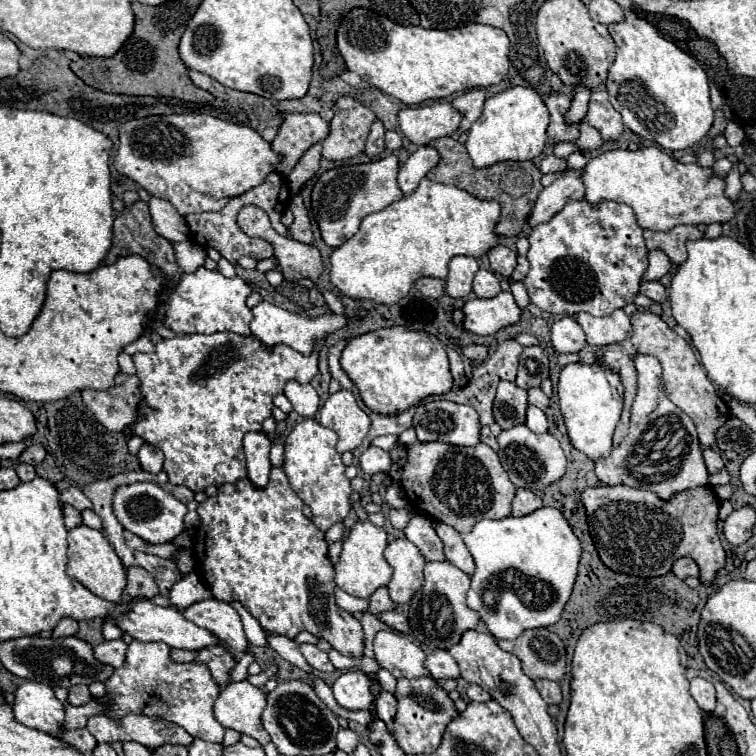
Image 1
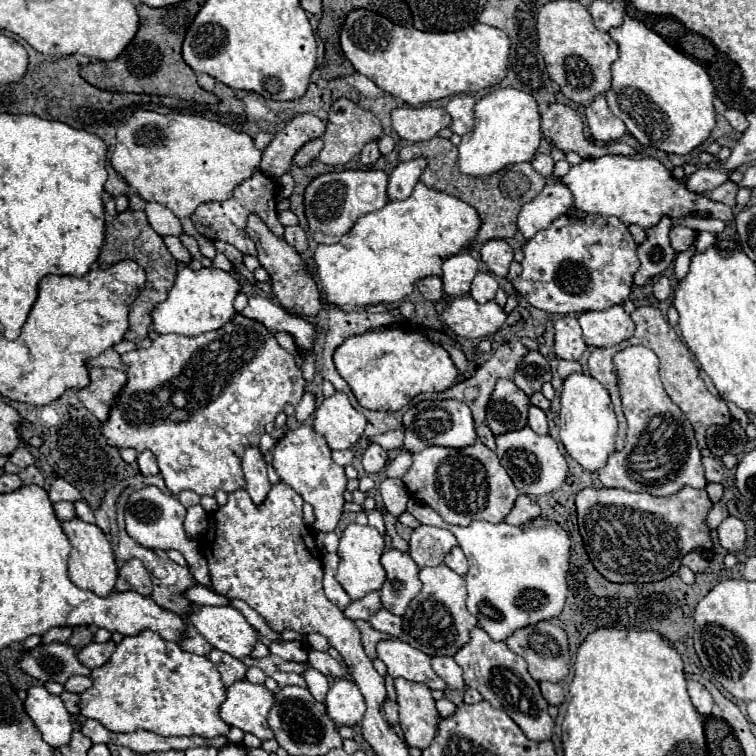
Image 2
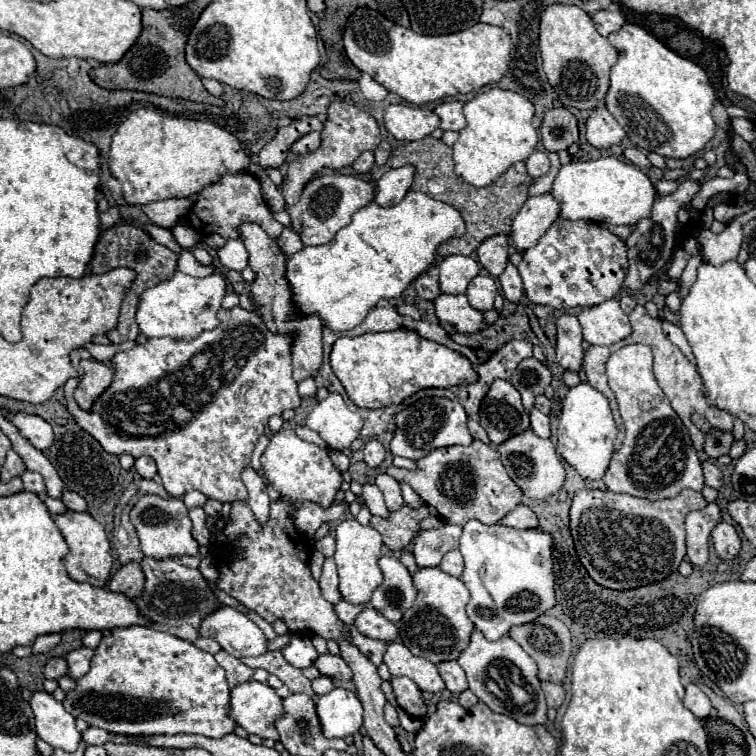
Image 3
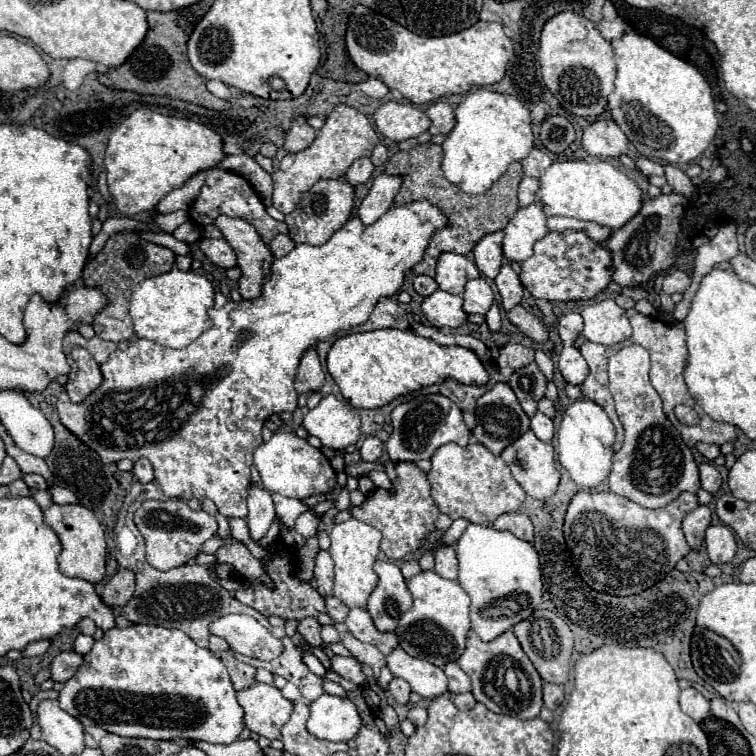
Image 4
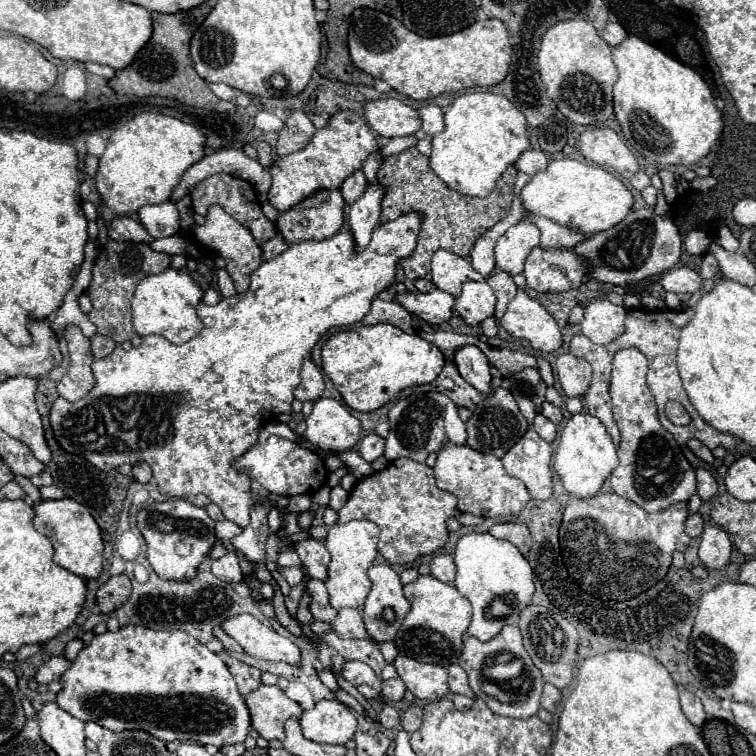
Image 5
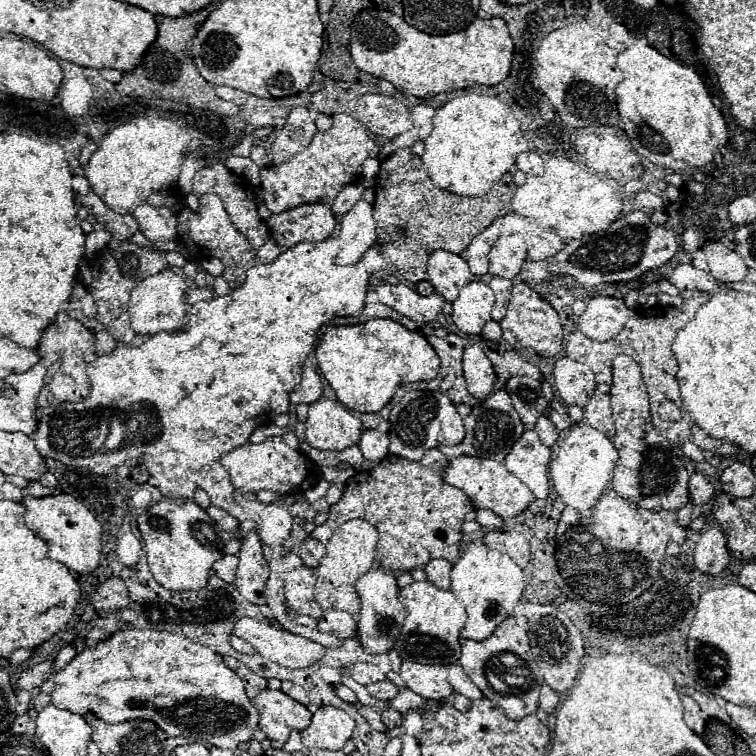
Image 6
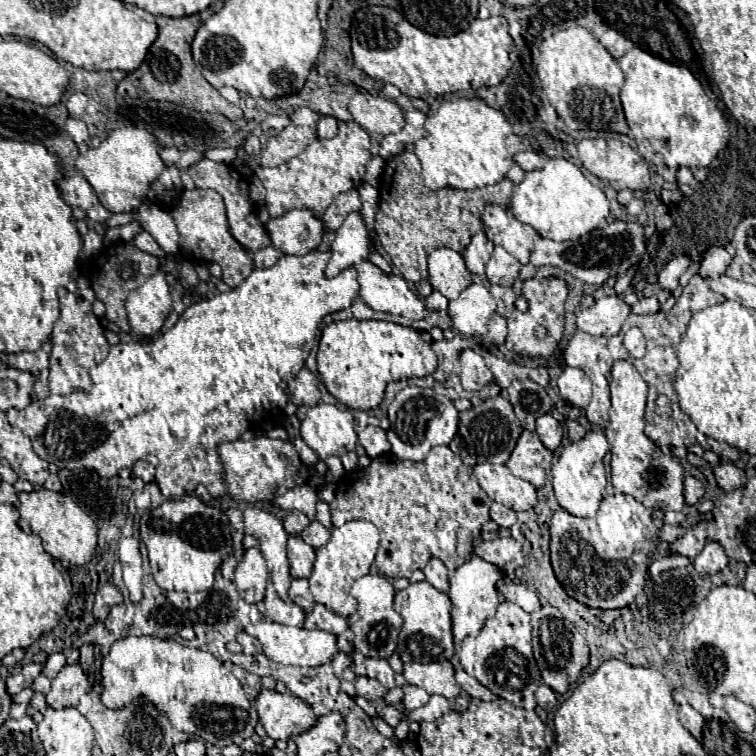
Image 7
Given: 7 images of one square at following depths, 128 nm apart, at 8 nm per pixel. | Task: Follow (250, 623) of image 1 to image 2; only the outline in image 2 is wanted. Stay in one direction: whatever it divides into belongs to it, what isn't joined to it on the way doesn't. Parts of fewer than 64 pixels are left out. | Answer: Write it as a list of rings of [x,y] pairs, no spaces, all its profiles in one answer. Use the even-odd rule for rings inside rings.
[[[194,586],[186,592],[186,596],[190,598],[192,604],[198,604],[198,606],[204,606],[204,604],[210,604],[210,606],[226,606],[228,604],[228,598],[216,594],[216,592],[210,592],[208,588],[204,586]],[[292,640],[292,642],[272,642],[270,652],[282,660],[290,662],[306,662],[308,660],[308,646],[304,640]]]

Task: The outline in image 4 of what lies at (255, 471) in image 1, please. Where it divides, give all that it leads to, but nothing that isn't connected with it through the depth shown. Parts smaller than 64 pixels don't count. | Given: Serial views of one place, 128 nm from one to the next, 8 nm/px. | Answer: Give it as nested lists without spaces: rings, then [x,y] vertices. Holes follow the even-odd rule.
[[[250,486],[248,494],[248,530],[250,538],[258,542],[274,522],[274,502],[270,498],[270,492],[260,486]]]

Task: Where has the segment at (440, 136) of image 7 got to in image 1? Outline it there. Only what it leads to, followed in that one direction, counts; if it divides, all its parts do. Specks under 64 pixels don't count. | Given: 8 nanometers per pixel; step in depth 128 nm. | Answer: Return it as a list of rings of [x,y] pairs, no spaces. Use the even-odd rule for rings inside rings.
[[[514,86],[484,102],[482,116],[472,124],[466,140],[466,150],[474,162],[474,168],[488,168],[506,160],[532,160],[542,154],[546,144],[546,128],[550,116],[532,88]]]

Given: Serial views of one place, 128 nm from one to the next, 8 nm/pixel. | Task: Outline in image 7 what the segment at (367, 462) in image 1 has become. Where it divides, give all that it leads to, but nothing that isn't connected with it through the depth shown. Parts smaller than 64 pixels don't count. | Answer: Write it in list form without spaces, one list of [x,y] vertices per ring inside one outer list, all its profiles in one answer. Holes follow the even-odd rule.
[[[366,426],[358,432],[358,442],[364,446],[370,458],[378,458],[390,452],[390,442],[386,440],[386,432],[380,426]]]

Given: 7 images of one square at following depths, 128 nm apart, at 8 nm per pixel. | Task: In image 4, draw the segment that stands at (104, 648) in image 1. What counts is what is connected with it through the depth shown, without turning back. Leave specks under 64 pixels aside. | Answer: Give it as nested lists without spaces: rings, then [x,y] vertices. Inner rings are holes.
[[[76,652],[58,654],[50,664],[50,680],[54,680],[54,682],[70,680],[82,662],[84,662],[84,658]]]

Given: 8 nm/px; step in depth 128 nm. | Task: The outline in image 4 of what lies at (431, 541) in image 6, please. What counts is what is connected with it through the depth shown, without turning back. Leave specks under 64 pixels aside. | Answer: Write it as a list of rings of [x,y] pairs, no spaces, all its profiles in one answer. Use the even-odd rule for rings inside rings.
[[[398,462],[396,474],[398,476],[392,480],[392,490],[376,488],[364,504],[350,506],[352,518],[376,526],[382,532],[382,552],[390,560],[402,560],[406,554],[424,546],[426,536],[436,530],[434,520],[440,516],[440,510],[430,496],[430,482],[424,470],[420,470],[414,462]]]

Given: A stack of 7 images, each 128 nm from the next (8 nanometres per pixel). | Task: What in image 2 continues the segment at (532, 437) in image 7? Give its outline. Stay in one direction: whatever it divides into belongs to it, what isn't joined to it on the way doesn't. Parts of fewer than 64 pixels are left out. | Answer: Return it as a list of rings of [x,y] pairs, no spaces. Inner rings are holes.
[[[528,426],[516,432],[506,432],[502,436],[496,436],[496,454],[500,458],[500,464],[512,478],[514,486],[518,488],[518,492],[526,496],[540,496],[554,492],[556,488],[562,486],[562,482],[568,476],[568,466],[558,450],[558,444],[550,436],[538,436]]]

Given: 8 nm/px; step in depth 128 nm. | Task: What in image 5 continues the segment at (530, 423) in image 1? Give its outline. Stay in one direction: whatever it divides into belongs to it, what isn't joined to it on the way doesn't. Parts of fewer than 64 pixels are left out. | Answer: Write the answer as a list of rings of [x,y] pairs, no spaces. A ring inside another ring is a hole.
[[[538,414],[538,416],[534,418],[532,428],[534,428],[546,442],[554,442],[554,438],[556,438],[556,426],[554,426],[546,416]]]

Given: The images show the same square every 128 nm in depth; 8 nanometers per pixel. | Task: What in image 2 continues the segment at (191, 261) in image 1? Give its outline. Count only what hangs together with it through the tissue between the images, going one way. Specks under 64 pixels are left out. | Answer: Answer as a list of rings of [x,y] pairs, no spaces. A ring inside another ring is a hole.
[[[164,236],[164,244],[166,244],[166,248],[170,250],[170,254],[172,254],[178,262],[186,264],[186,262],[190,260],[190,252],[182,246],[182,242],[180,242],[176,236]]]

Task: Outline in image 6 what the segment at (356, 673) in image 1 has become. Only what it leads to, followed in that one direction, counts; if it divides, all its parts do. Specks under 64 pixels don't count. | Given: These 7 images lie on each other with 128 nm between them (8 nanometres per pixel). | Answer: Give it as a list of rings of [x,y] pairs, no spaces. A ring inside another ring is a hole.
[[[322,706],[316,714],[312,714],[310,724],[300,730],[302,742],[308,750],[318,748],[340,748],[352,734],[354,722],[352,718],[336,706]]]

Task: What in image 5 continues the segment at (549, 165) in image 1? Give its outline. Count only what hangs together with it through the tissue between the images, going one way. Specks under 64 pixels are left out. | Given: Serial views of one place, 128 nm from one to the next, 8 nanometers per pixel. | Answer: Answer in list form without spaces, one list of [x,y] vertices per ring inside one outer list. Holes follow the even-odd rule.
[[[532,148],[532,150],[522,152],[514,166],[516,166],[520,172],[524,172],[524,174],[534,176],[534,174],[538,174],[538,172],[544,172],[544,168],[548,166],[548,158],[546,158],[546,154],[544,154],[542,150],[534,150],[534,148]]]

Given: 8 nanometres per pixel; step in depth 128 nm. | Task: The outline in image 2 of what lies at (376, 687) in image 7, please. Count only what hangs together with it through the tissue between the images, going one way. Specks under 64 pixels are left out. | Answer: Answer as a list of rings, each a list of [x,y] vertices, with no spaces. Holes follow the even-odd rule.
[[[396,678],[394,688],[398,694],[396,702],[400,710],[400,726],[408,746],[420,750],[428,748],[438,724],[438,710],[430,688],[406,678]]]

